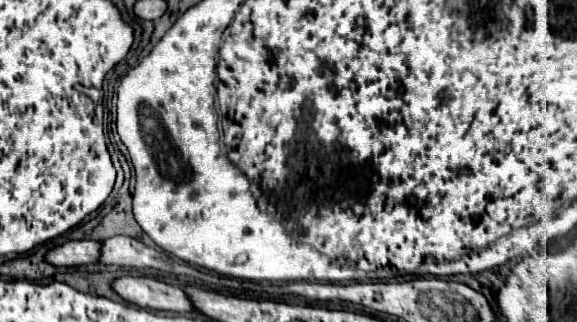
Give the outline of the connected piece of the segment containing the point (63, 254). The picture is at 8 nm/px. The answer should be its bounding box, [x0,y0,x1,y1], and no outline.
[44,240,100,266]

